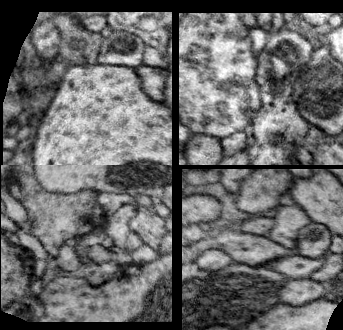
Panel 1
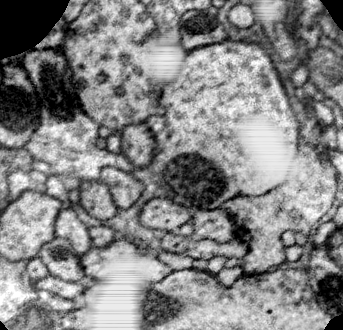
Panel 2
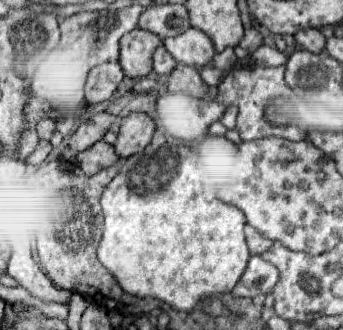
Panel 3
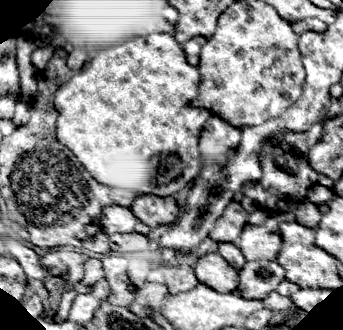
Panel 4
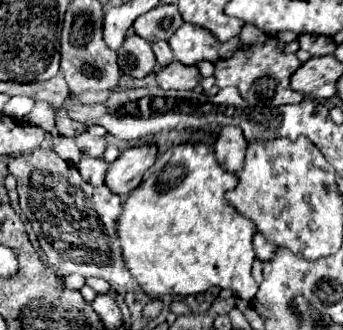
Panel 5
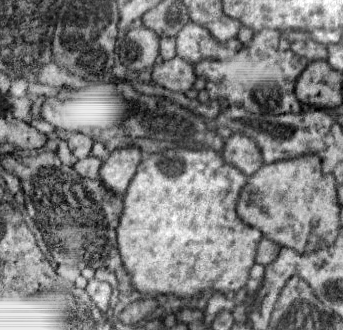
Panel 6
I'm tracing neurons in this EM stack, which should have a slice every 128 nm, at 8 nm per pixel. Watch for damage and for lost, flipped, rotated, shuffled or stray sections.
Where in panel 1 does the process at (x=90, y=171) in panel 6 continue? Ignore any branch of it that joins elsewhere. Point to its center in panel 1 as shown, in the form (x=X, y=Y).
(x=150, y=225)

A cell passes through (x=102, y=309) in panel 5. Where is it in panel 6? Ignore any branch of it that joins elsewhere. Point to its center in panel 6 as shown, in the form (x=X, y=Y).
(x=100, y=292)

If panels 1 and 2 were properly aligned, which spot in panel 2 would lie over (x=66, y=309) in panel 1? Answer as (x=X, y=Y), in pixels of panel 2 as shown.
(x=304, y=298)

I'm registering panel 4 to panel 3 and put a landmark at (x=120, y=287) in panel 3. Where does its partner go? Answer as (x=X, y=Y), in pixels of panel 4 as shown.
(x=51, y=101)

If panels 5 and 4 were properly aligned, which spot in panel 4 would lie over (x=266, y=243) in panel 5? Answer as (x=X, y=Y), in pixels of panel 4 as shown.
(x=200, y=46)

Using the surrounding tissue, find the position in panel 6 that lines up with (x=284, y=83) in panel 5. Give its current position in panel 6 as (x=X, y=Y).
(x=287, y=91)

